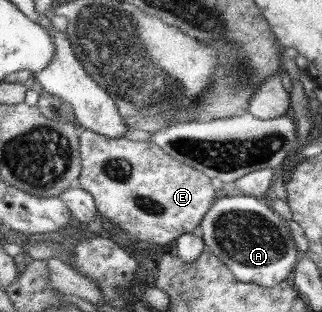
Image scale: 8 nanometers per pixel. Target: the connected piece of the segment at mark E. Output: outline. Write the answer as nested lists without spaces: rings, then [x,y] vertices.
[[[79,129],[81,174],[76,185],[93,195],[97,210],[127,235],[137,241],[167,244],[181,234],[198,231],[200,222],[212,207],[216,197],[211,178],[192,166],[183,164],[161,150],[153,141],[133,141],[126,137],[111,138]]]

